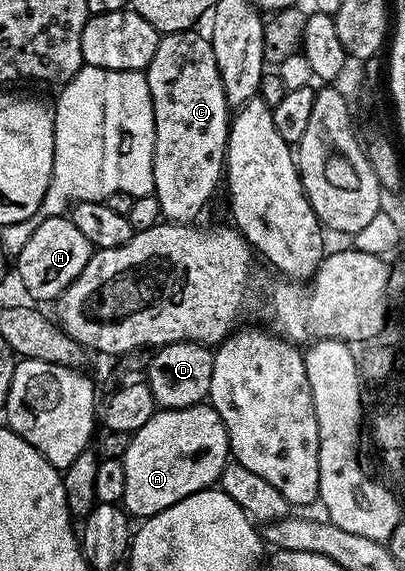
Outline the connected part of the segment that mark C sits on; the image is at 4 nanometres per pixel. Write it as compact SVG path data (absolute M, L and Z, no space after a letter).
M196 29L189 31L177 31L176 33L164 33L158 41L156 53L153 54L152 61L149 62L144 74L148 81L149 95L153 103L153 121L154 121L154 149L153 149L153 185L154 195L157 197L159 214L171 223L189 223L195 222L195 219L202 211L204 205L211 199L216 191L216 187L221 184L226 158L227 133L229 131L229 121L232 117L230 108L227 105L227 98L224 95L223 82L220 81L220 73L216 66L216 55L212 50L209 38L200 35Z

